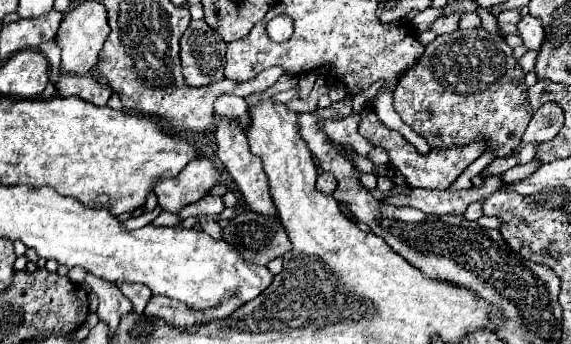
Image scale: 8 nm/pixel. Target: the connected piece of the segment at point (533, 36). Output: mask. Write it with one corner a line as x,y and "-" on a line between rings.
524,16
520,22
518,22
518,30
520,30
520,36
524,40
524,46
528,50
540,50
542,42
544,42
544,28
540,24
538,18
534,16

